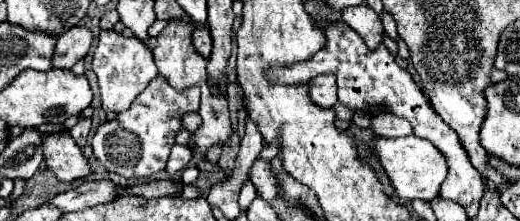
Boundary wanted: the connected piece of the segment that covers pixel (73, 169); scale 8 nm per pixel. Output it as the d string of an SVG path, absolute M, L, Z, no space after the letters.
M67 131L53 133L45 139L45 163L57 175L59 181L71 183L75 179L89 177L91 165L87 157L81 153L79 145L71 139Z

